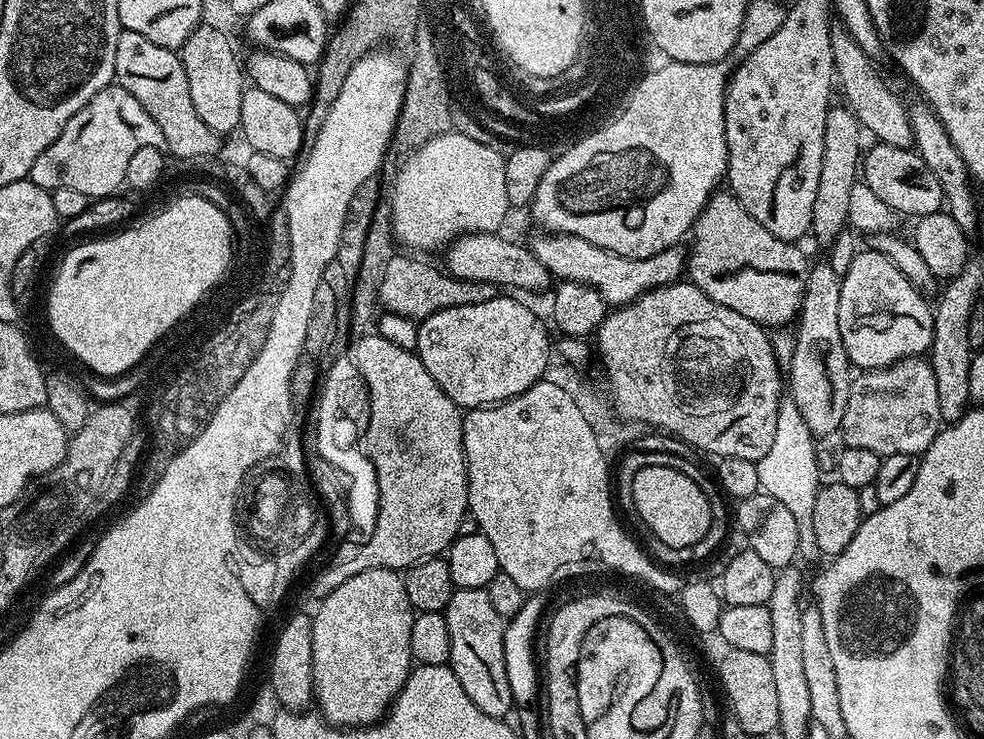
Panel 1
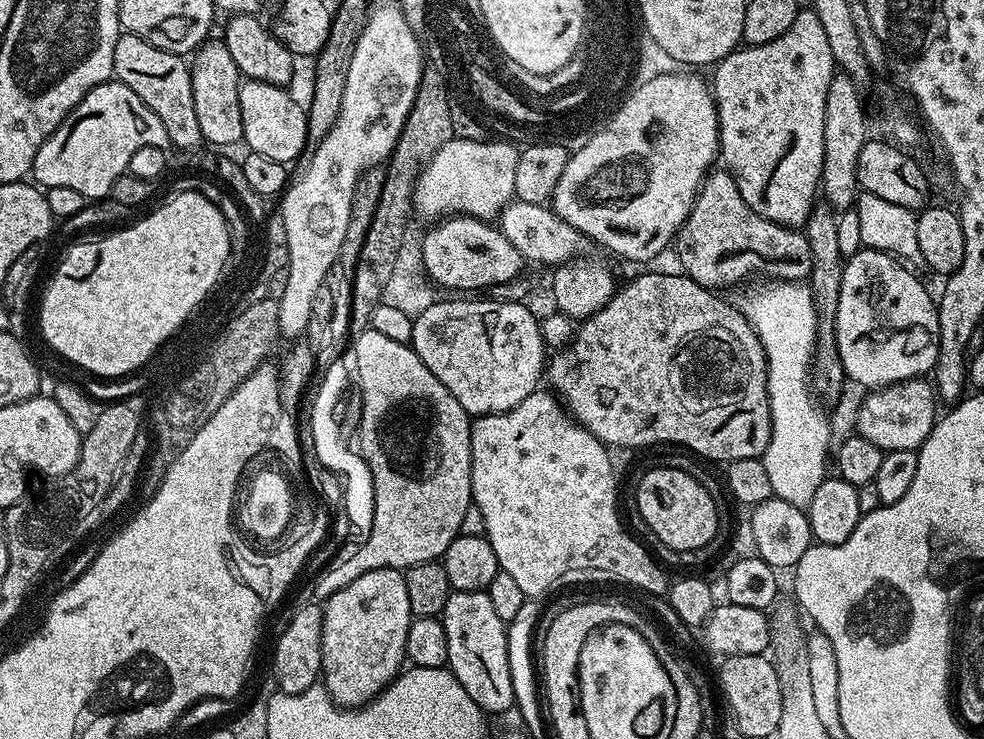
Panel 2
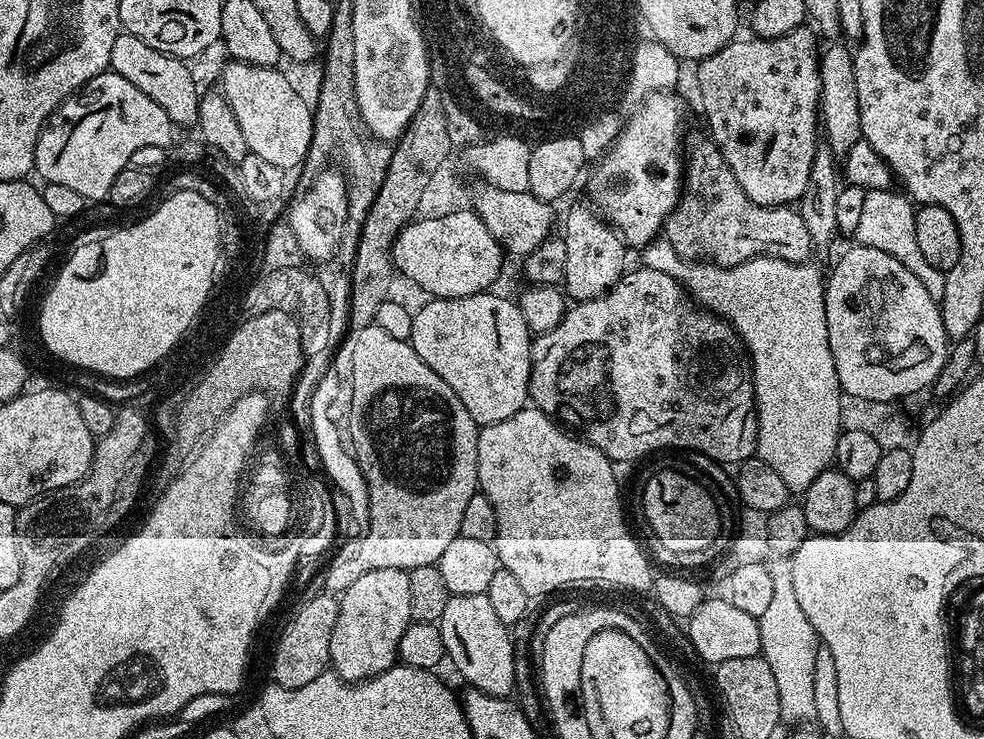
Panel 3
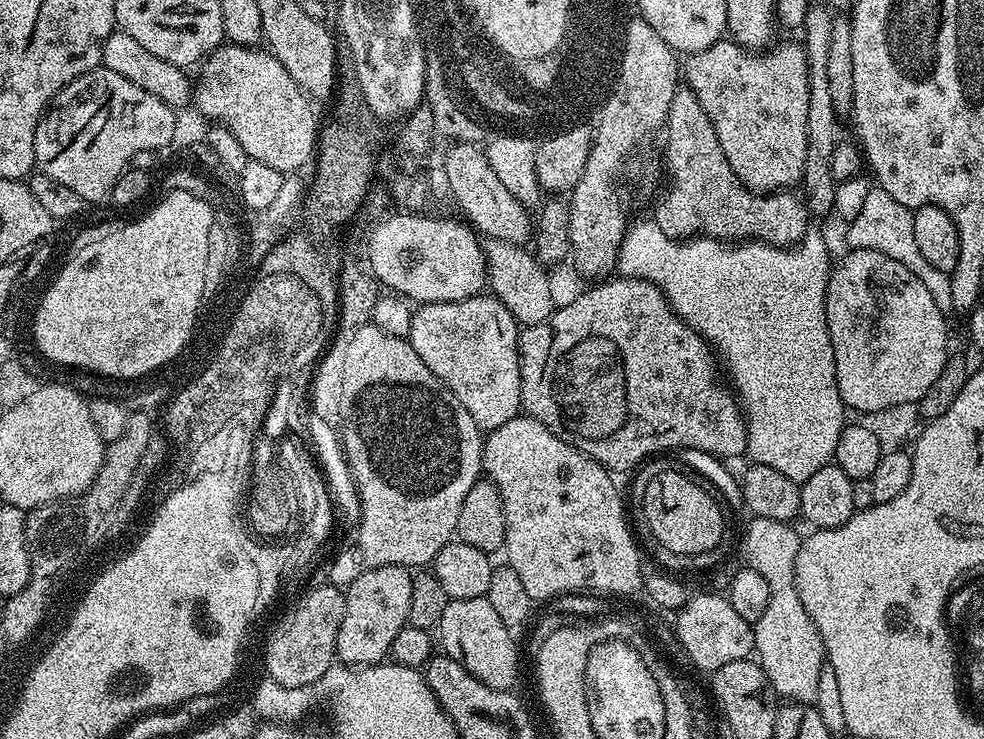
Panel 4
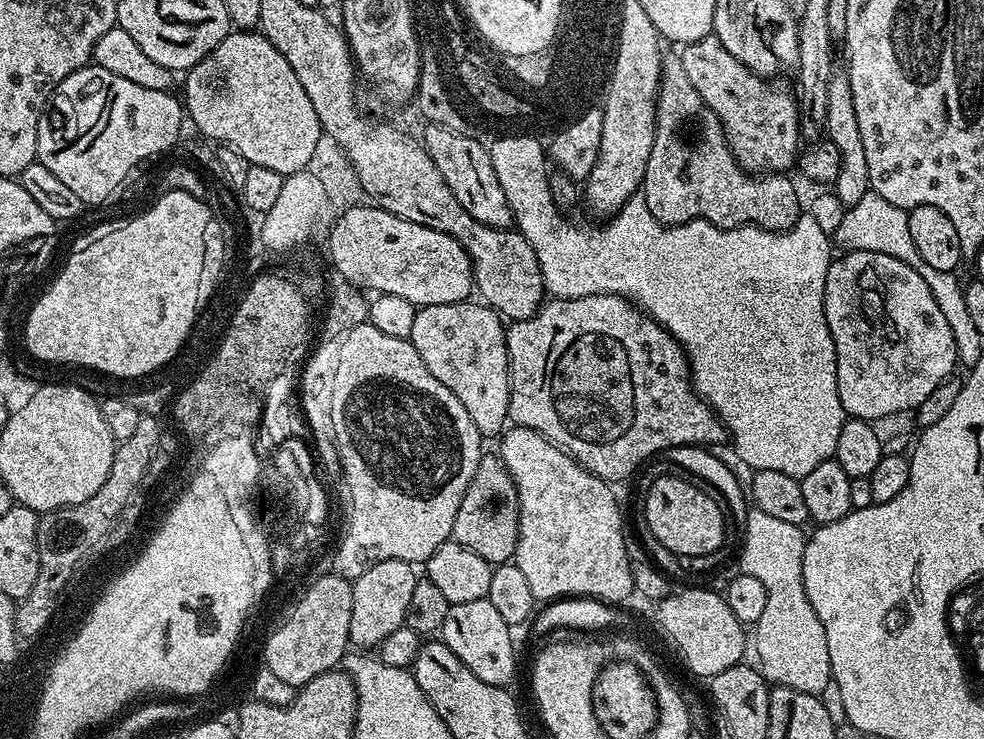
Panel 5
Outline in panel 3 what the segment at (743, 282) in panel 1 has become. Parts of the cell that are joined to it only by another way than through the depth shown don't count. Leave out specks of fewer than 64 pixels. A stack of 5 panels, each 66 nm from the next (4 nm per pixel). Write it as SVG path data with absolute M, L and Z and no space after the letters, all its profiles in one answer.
M711 142L696 144L693 148L691 145L686 156L686 171L680 201L666 218L662 236L680 259L692 262L697 258L703 258L713 264L721 264L723 268L733 268L756 256L773 256L791 264L802 264L811 257L808 255L814 252L809 231L806 230L800 211L792 206L767 208L751 200L746 190L738 186L738 178L734 178L734 170L730 170L726 158L722 158L716 145Z

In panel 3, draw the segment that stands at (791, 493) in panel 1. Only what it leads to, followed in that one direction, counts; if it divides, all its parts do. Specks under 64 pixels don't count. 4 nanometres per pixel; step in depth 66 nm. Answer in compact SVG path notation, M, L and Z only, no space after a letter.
M663 238L657 239L655 242L647 245L643 249L642 255L644 255L644 260L642 260L643 267L662 270L666 274L670 274L684 285L688 295L696 301L699 307L711 312L714 316L727 320L732 325L732 329L740 337L740 342L744 345L746 355L752 365L752 385L754 386L754 394L756 395L756 414L760 418L758 422L758 438L756 439L756 456L762 462L766 462L766 466L771 466L779 477L782 478L782 482L786 482L789 493L803 494L810 486L810 482L814 482L814 478L818 478L818 474L826 471L833 461L835 461L836 443L842 431L839 418L840 379L836 376L834 358L830 354L830 342L828 341L826 302L824 301L825 277L822 274L820 277L819 270L812 265L812 262L791 264L773 256L756 256L752 260L742 262L733 268L723 268L721 264L713 264L711 262L689 262L680 259L676 255L675 250L668 245L667 240Z

